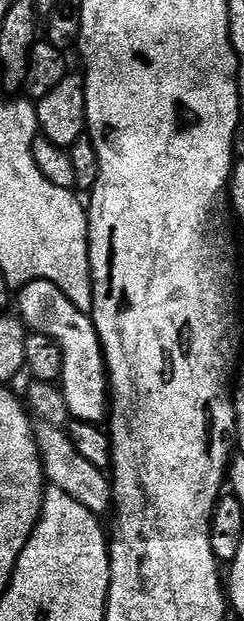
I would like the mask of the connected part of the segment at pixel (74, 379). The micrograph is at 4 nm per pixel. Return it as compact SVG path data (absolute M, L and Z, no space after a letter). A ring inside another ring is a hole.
M32 281L20 293L21 320L32 332L55 339L63 351L63 375L59 388L66 399L70 418L75 421L104 422L111 408L111 394L105 368L105 351L101 347L92 316L75 307L63 291L50 281Z

